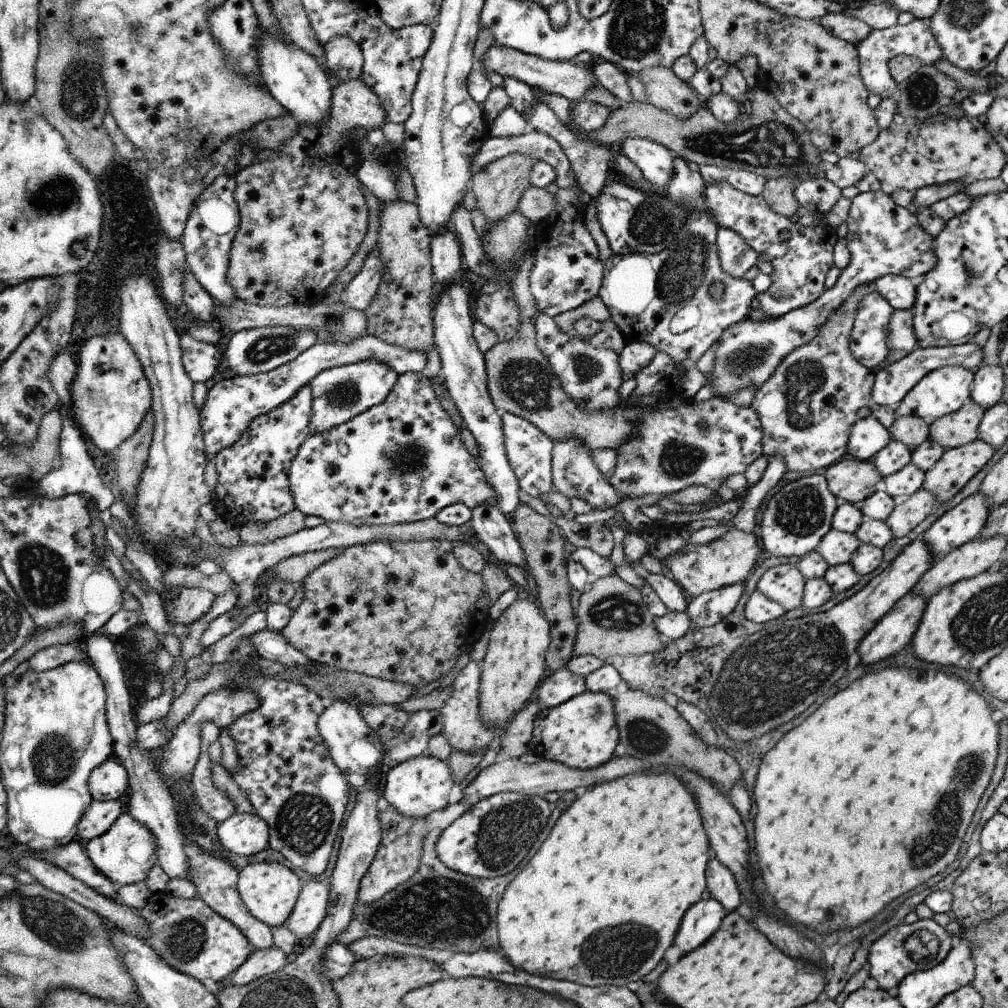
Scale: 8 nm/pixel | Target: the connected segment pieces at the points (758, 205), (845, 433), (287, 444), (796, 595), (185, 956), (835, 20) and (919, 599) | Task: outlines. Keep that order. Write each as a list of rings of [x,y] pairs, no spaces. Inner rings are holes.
[[[710,181],[709,183],[705,183],[703,197],[707,212],[720,229],[730,229],[737,232],[760,256],[764,256],[766,262],[772,265],[773,271],[770,274],[772,283],[768,290],[756,293],[756,296],[751,302],[751,310],[758,309],[766,315],[779,317],[791,310],[806,306],[814,302],[819,296],[822,296],[822,293],[825,291],[826,275],[834,266],[833,248],[838,240],[836,230],[826,226],[823,227],[822,225],[813,227],[802,226],[794,219],[776,214],[774,210],[767,205],[762,195],[749,195],[748,193],[735,189],[726,181]],[[782,230],[790,232],[789,240],[782,241],[778,238],[778,234],[780,234]]]
[[[874,284],[856,288],[819,328],[813,340],[788,354],[775,368],[772,376],[755,392],[751,407],[758,415],[763,430],[762,452],[767,457],[781,456],[790,472],[814,472],[820,468],[828,468],[847,456],[851,426],[858,420],[856,412],[862,406],[872,403],[875,373],[862,366],[850,352],[850,333],[859,302],[872,291]]]
[[[310,383],[300,388],[290,401],[256,417],[234,445],[215,456],[218,482],[213,490],[212,503],[222,506],[219,500],[246,500],[244,508],[252,508],[248,512],[248,520],[255,523],[269,523],[296,509],[290,485],[291,462],[308,438],[308,425],[313,412]]]
[[[795,562],[786,563],[766,570],[757,589],[789,611],[802,606],[805,581]]]
[[[168,892],[153,893],[138,913],[149,922],[151,936],[146,942],[171,967],[195,979],[212,978],[220,982],[257,950],[235,923],[213,911],[203,899],[183,899]]]
[[[828,13],[818,20],[827,31],[855,47],[871,33],[871,28],[864,21],[844,13]]]
[[[913,590],[906,593],[902,598],[896,601],[896,604],[876,623],[876,626],[861,640],[857,651],[860,654],[860,660],[863,664],[876,664],[888,656],[898,654],[898,652],[904,653],[904,646],[908,644],[919,627],[922,615],[927,607],[927,598],[925,596],[915,593]]]

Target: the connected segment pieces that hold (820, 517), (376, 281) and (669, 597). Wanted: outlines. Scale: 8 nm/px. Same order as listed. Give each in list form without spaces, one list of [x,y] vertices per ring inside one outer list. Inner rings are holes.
[[[814,474],[792,481],[776,492],[766,506],[760,522],[760,542],[765,550],[777,557],[799,560],[805,554],[817,550],[819,542],[830,532],[836,497],[827,485],[826,477]]]
[[[377,248],[367,256],[360,272],[349,282],[342,292],[344,303],[351,309],[364,311],[371,304],[382,278],[382,263]]]
[[[641,563],[630,565],[637,570],[638,576],[644,578],[650,584],[658,598],[668,607],[669,611],[681,613],[687,609],[685,592],[676,581],[662,573],[654,574],[646,571]]]

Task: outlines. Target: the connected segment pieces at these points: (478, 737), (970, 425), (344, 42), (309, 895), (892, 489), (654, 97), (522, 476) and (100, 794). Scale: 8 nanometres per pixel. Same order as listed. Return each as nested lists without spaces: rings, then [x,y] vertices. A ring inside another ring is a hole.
[[[471,659],[466,667],[456,676],[453,685],[450,686],[452,694],[439,710],[443,720],[440,736],[433,736],[429,740],[428,748],[426,748],[424,754],[446,762],[453,750],[465,753],[486,750],[496,733],[494,727],[487,727],[481,721],[479,711],[480,681],[480,662]]]
[[[971,398],[956,412],[937,418],[929,425],[929,438],[945,449],[959,447],[979,438],[984,409]]]
[[[336,35],[323,44],[328,74],[344,81],[360,78],[363,72],[363,49],[348,35]]]
[[[314,879],[305,883],[294,912],[288,917],[287,927],[300,940],[310,937],[322,925],[328,914],[328,886],[324,881]]]
[[[912,461],[898,472],[883,478],[886,492],[897,501],[904,500],[914,494],[923,486],[924,479],[925,472]]]
[[[655,66],[644,69],[637,74],[644,83],[647,102],[664,109],[676,119],[685,119],[692,116],[703,104],[700,94],[676,76],[670,68]]]
[[[501,412],[500,415],[507,457],[516,473],[519,488],[530,496],[544,498],[547,501],[547,497],[554,491],[551,460],[555,442],[521,416],[509,412]]]
[[[113,756],[94,770],[90,776],[92,800],[120,800],[120,796],[129,790],[126,769],[118,758]]]

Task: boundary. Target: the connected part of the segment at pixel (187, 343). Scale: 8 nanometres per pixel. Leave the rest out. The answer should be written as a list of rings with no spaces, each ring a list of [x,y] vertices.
[[[184,333],[182,342],[183,346],[183,366],[191,375],[194,382],[208,382],[222,360],[220,350],[215,344],[206,343],[194,339],[189,333]]]

